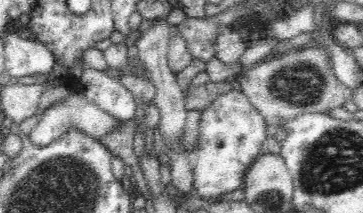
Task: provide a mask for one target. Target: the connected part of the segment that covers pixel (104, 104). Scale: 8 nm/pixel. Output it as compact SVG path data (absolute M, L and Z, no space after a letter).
M84 67L82 83L83 93L88 101L98 105L104 112L112 115L120 122L133 118L136 112L136 101L132 92L128 91L120 81L114 80L108 73L95 68Z

